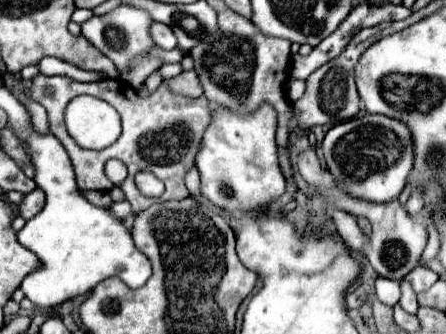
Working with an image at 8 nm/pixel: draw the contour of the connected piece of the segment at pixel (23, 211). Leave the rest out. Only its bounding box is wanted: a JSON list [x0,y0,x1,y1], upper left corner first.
[19,188,45,220]

